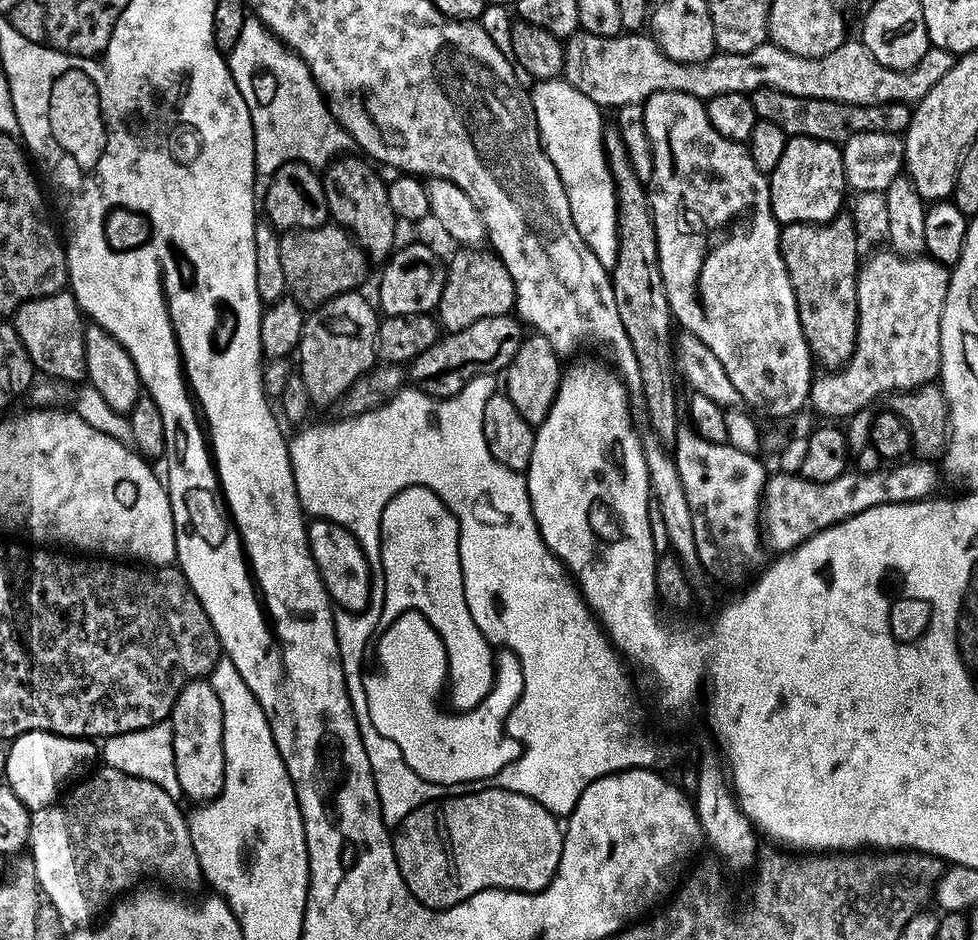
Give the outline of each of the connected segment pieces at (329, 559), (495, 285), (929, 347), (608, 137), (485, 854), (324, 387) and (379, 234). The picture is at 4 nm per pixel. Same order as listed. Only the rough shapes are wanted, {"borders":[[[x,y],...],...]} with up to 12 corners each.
{"borders":[[[316,518],[308,545],[337,609],[368,607],[372,571],[354,534]],[[462,246],[436,311],[447,333],[509,315],[516,291],[496,253]],[[876,252],[856,274],[856,349],[812,381],[852,416],[940,375],[949,269]],[[618,129],[614,302],[642,374],[651,435],[676,446],[674,321],[645,181]],[[501,788],[418,806],[392,837],[419,904],[541,892],[564,833]],[[359,291],[305,315],[298,375],[343,401],[377,363],[380,320]],[[367,159],[323,169],[328,214],[369,261],[398,244],[388,185]]]}

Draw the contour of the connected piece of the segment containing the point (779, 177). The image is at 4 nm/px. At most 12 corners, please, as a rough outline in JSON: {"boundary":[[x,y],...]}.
{"boundary":[[791,137],[770,173],[781,225],[841,215],[837,145]]}

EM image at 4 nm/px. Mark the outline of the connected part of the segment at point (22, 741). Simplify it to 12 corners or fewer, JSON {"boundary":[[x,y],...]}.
{"boundary":[[27,732],[3,779],[29,812],[56,803],[93,767],[88,738]]}

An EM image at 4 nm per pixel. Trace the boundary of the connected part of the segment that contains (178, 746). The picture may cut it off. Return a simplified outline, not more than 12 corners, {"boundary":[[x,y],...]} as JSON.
{"boundary":[[191,680],[172,707],[183,795],[215,800],[226,770],[222,702]]}

